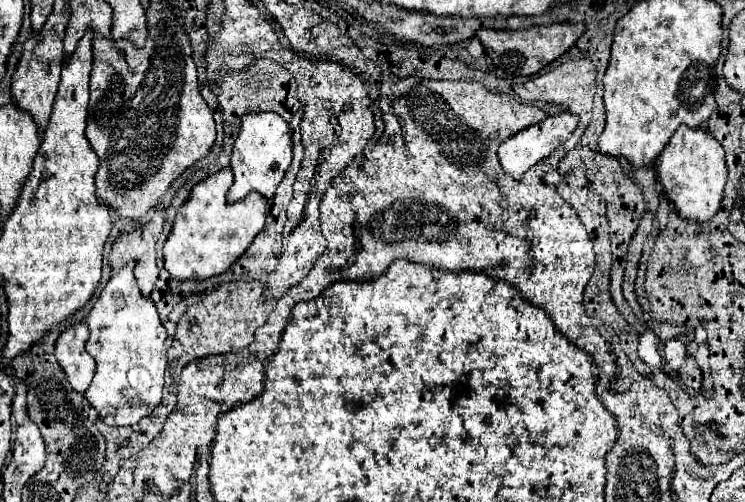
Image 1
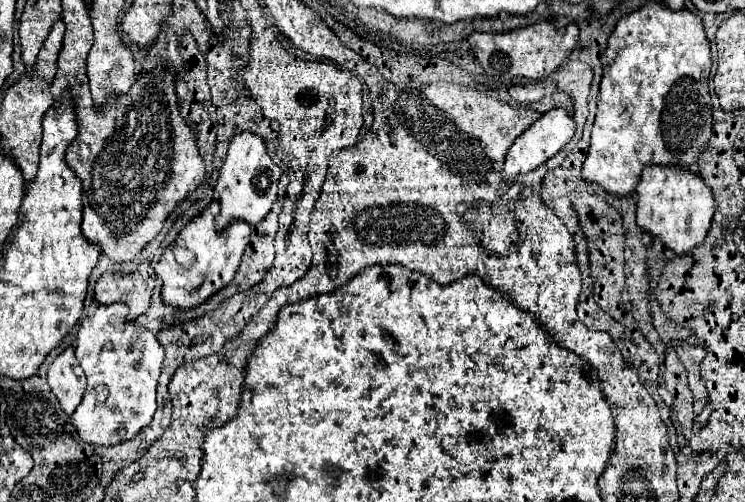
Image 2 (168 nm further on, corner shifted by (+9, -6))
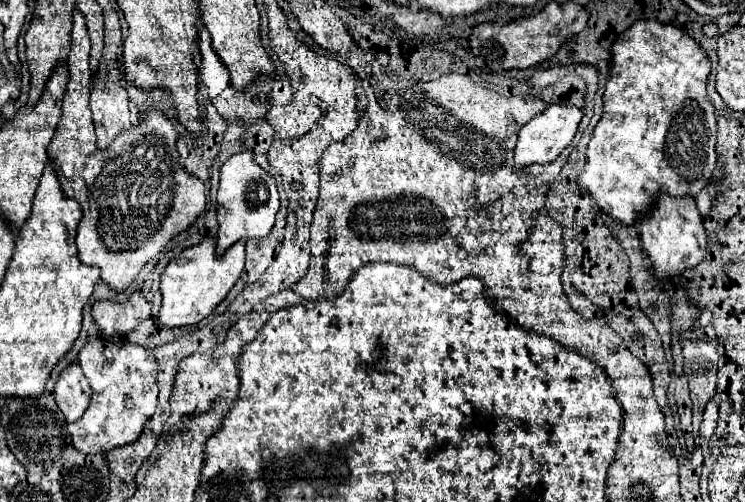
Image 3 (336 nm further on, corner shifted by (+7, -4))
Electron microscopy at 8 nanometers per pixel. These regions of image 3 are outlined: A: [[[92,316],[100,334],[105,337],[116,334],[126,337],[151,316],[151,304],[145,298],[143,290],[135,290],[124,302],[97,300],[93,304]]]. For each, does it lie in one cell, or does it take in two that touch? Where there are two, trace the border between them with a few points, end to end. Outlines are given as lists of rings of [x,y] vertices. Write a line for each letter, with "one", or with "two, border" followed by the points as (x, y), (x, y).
A: one

